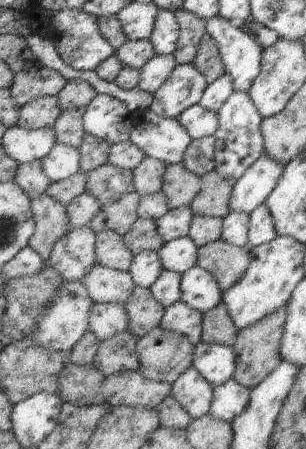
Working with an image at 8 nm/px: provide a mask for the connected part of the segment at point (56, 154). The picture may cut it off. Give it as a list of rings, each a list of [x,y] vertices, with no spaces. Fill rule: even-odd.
[[[60,143],[54,144],[52,151],[41,162],[44,173],[52,182],[62,181],[74,173],[82,172],[79,149]]]

